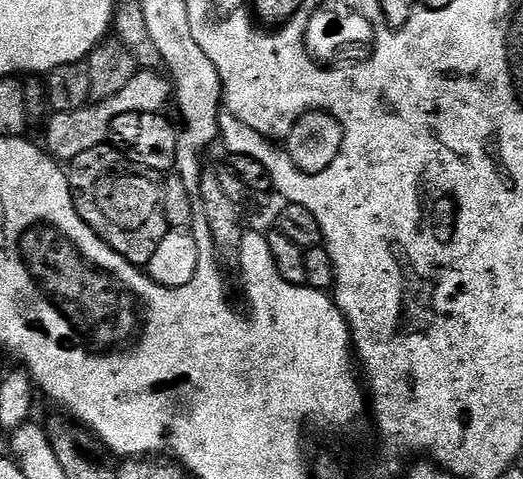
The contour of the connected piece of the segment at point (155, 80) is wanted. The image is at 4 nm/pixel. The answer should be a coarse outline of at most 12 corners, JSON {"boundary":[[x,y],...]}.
{"boundary":[[153,68],[115,96],[54,113],[45,126],[58,163],[102,145],[115,116],[162,113],[171,82]]}

